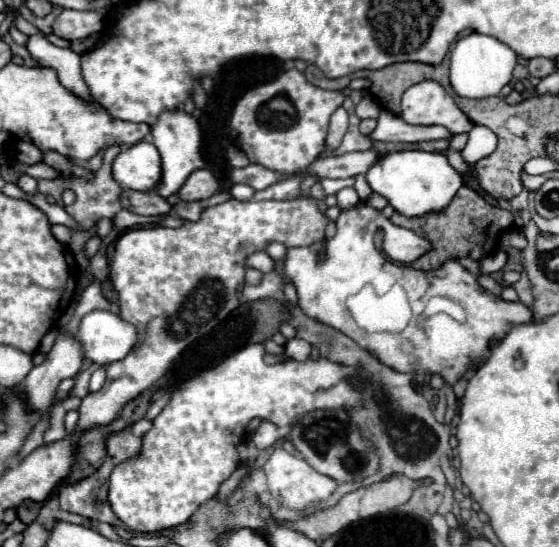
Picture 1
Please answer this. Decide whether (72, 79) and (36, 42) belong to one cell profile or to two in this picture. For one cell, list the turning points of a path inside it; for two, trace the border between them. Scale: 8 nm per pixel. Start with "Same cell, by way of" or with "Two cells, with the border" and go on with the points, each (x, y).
Same cell, by way of (60, 57)

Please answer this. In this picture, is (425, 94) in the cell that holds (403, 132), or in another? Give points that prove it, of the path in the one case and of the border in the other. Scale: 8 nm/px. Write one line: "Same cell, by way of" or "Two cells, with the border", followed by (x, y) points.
Two cells, with the border (401, 116), (401, 118), (410, 125), (441, 125), (446, 127), (446, 129), (449, 129), (450, 133), (453, 133), (453, 135)

